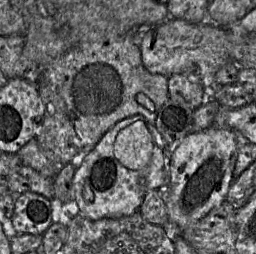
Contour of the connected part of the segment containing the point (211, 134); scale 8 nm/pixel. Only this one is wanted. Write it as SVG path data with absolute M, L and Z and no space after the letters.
M210 126L201 131L191 131L177 145L171 155L168 177L170 194L166 199L166 208L170 222L181 231L197 222L213 208L222 204L229 187L234 181L233 170L240 145L239 135L227 127Z

